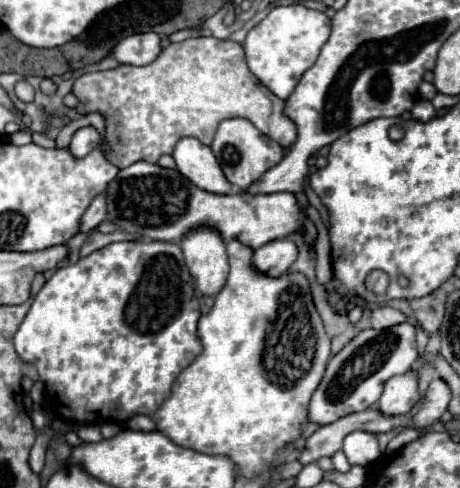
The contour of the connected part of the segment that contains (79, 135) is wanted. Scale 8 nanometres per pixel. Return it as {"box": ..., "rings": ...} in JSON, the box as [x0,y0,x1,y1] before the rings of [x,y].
{"box":[69,125,101,157],"rings":[[[89,125],[89,127],[81,127],[81,129],[73,135],[69,149],[71,149],[71,153],[73,153],[75,157],[85,157],[89,151],[93,151],[95,147],[99,147],[99,143],[101,143],[101,135],[97,133],[95,127]]]}

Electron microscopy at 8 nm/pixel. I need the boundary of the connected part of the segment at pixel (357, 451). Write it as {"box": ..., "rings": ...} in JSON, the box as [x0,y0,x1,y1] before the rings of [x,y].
{"box":[343,431,381,467],"rings":[[[367,431],[349,433],[343,441],[343,453],[347,455],[349,463],[361,465],[361,467],[367,467],[369,463],[373,463],[381,455],[377,437]]]}

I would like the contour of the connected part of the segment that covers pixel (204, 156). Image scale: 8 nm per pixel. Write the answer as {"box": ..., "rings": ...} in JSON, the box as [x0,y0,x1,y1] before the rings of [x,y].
{"box":[173,137,233,195],"rings":[[[183,137],[173,151],[177,169],[193,185],[203,191],[227,195],[233,193],[233,185],[223,177],[221,165],[215,159],[213,151],[195,137]]]}

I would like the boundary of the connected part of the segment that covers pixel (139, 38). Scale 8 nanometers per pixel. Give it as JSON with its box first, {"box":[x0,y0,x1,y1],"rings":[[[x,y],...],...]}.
{"box":[113,33,161,65],"rings":[[[137,33],[125,37],[115,49],[113,57],[127,65],[149,65],[161,53],[161,37],[157,33]]]}

